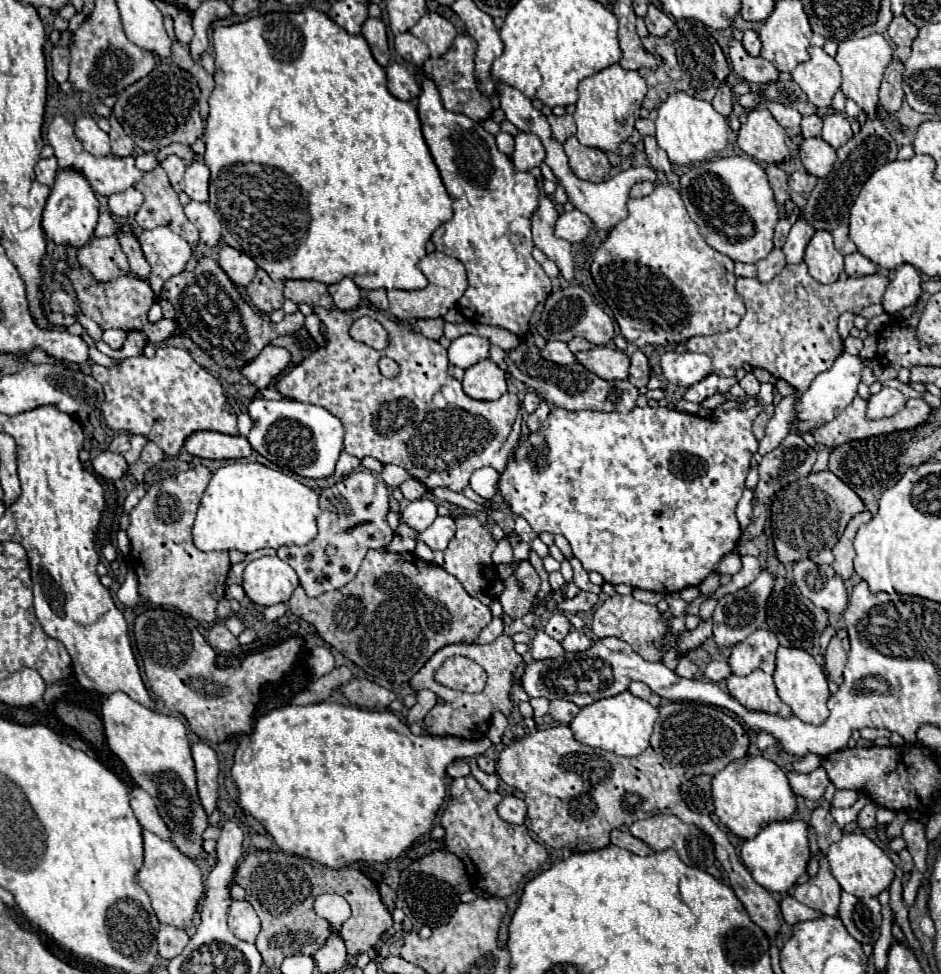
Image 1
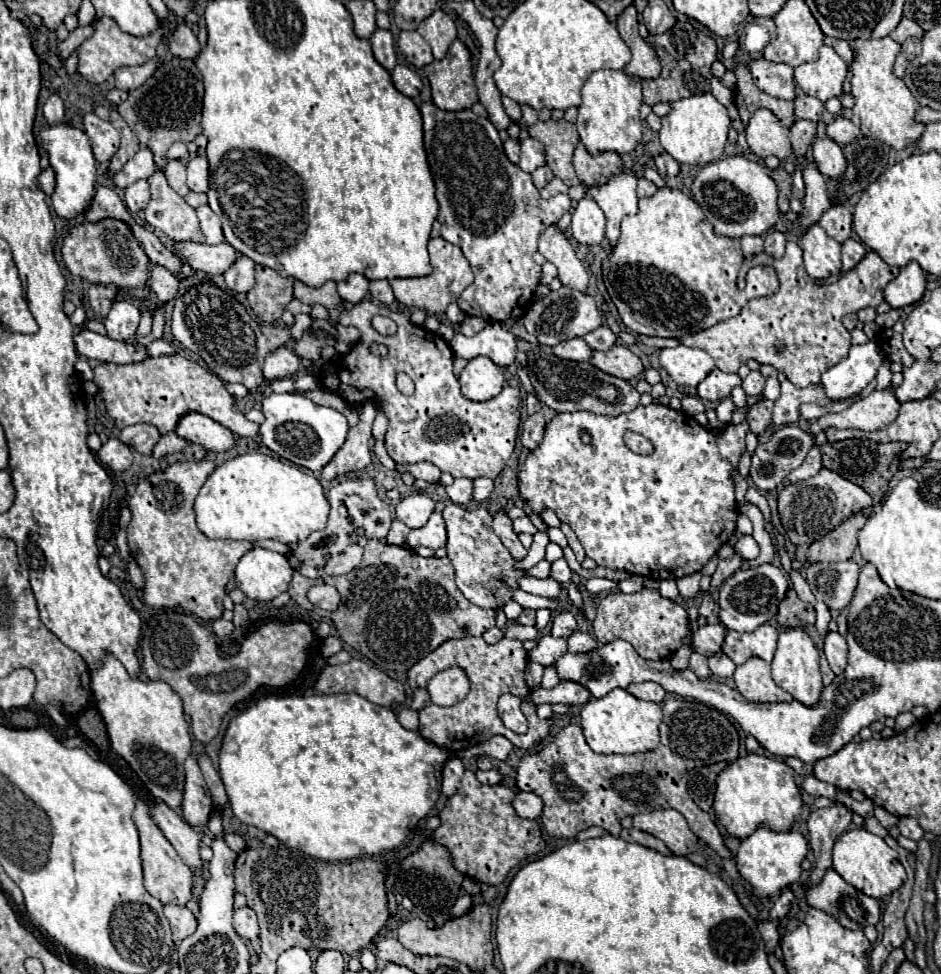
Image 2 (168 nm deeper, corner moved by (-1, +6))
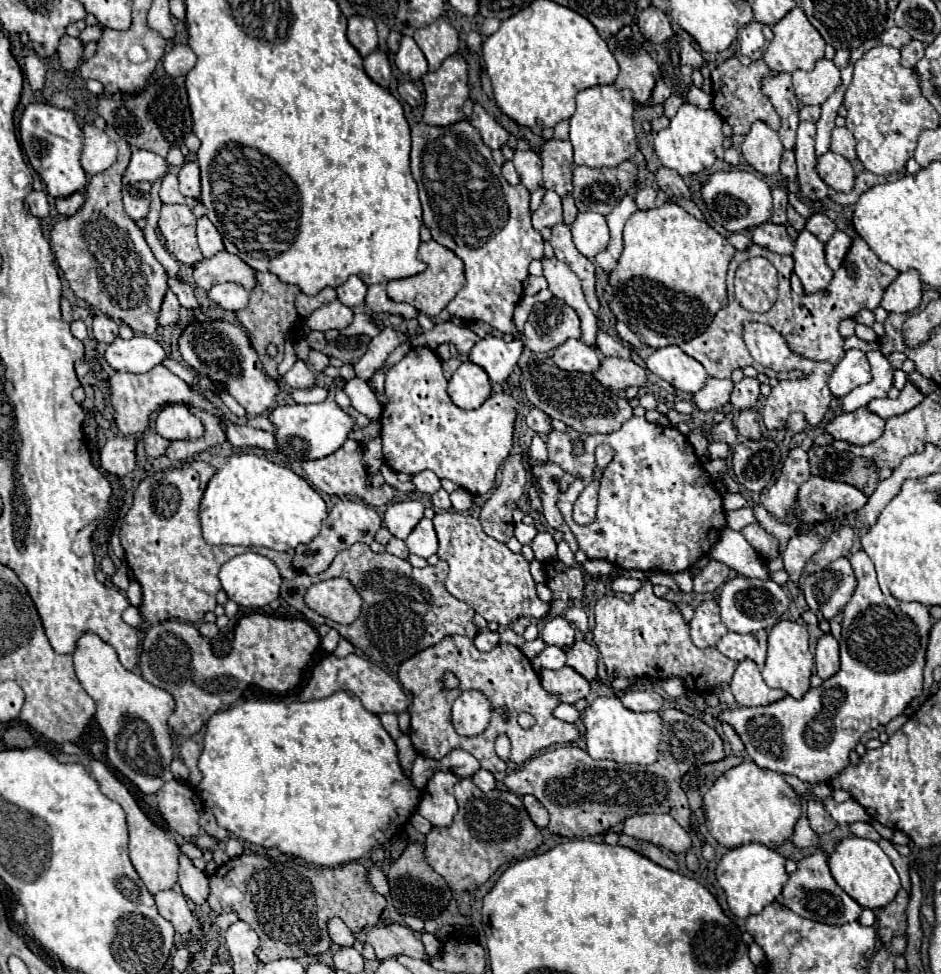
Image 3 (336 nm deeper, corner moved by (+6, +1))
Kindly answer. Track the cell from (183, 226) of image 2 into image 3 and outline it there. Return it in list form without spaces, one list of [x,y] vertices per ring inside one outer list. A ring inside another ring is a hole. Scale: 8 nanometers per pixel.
[[[162,205],[158,229],[164,237],[164,247],[180,263],[192,267],[202,259],[196,243],[196,217],[186,205]]]

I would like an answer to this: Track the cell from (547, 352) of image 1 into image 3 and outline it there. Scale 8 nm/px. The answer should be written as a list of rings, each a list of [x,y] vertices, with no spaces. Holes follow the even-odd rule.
[[[568,339],[566,343],[554,349],[552,359],[560,369],[568,369],[568,371],[592,373],[600,367],[598,353],[582,339]]]

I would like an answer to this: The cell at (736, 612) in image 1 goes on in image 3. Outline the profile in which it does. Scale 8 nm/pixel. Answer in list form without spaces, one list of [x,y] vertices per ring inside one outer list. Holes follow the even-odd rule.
[[[734,577],[734,579],[728,579],[724,583],[724,587],[720,589],[720,599],[718,599],[718,605],[720,605],[720,619],[722,623],[728,627],[728,631],[734,631],[734,633],[754,633],[754,631],[760,631],[760,629],[772,629],[780,615],[788,609],[788,593],[782,585],[766,579],[750,579],[750,577]]]

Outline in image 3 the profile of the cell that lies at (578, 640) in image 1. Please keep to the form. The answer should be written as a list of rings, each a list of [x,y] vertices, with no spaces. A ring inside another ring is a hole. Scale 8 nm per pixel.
[[[584,639],[574,641],[574,645],[566,653],[566,665],[576,669],[588,681],[596,677],[596,661],[598,661],[598,649]]]

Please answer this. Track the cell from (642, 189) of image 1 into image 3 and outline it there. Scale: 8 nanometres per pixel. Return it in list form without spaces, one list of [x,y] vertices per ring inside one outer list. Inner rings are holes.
[[[640,187],[636,191],[636,205],[638,209],[650,209],[656,205],[656,191],[652,187]]]

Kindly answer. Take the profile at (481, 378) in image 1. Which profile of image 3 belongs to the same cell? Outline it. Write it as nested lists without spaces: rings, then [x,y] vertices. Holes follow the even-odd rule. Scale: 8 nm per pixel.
[[[464,361],[450,379],[448,395],[460,409],[478,409],[492,393],[488,373],[472,361]]]

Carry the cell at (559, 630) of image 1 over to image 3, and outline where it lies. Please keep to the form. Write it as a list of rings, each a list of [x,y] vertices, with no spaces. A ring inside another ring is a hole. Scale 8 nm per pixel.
[[[554,617],[544,625],[540,637],[544,639],[546,645],[566,647],[566,645],[572,645],[574,641],[574,627],[564,617]]]

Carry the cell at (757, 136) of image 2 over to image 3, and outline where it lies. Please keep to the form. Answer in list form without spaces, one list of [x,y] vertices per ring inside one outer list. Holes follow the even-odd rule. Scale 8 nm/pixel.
[[[756,121],[742,141],[742,155],[756,171],[762,175],[774,175],[780,169],[782,143],[774,129],[770,129],[764,121]]]

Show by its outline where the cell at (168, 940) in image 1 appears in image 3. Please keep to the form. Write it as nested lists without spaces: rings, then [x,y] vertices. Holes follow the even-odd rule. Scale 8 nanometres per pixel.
[[[170,889],[170,891],[160,891],[154,899],[156,899],[158,913],[172,923],[176,935],[188,939],[194,923],[194,915],[186,903],[186,897],[180,891]]]

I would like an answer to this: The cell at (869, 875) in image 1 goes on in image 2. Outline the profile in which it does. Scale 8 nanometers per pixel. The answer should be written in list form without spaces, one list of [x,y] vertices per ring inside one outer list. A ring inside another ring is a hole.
[[[865,828],[847,830],[837,838],[833,848],[833,868],[837,870],[839,876],[843,876],[845,882],[849,882],[859,892],[873,898],[889,896],[907,880],[907,873],[903,864],[899,862],[897,852],[889,848],[883,838],[867,832]]]

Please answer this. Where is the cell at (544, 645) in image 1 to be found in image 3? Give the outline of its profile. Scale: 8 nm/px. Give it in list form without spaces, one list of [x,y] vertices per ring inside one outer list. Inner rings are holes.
[[[546,647],[544,651],[540,651],[534,659],[530,659],[534,671],[540,671],[540,669],[552,669],[552,671],[558,671],[564,667],[566,663],[566,653],[560,649],[560,647]]]

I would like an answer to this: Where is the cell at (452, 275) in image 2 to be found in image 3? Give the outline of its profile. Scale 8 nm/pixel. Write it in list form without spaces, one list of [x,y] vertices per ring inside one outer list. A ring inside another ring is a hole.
[[[436,241],[422,243],[418,249],[418,255],[420,255],[420,261],[426,263],[426,270],[414,275],[414,277],[390,281],[388,283],[388,297],[396,303],[410,303],[420,313],[424,313],[428,317],[436,317],[454,299],[454,295],[464,287],[464,283],[466,283],[464,263],[450,249],[438,245]]]

